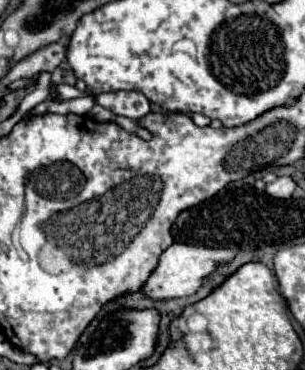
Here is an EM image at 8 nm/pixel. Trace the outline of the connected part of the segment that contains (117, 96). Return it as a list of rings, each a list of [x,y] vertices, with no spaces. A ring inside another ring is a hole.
[[[119,90],[119,92],[107,92],[107,94],[99,94],[95,98],[101,106],[109,108],[111,112],[115,112],[117,116],[127,116],[131,120],[143,118],[151,106],[149,100],[141,94],[141,92],[133,92],[133,90]]]

